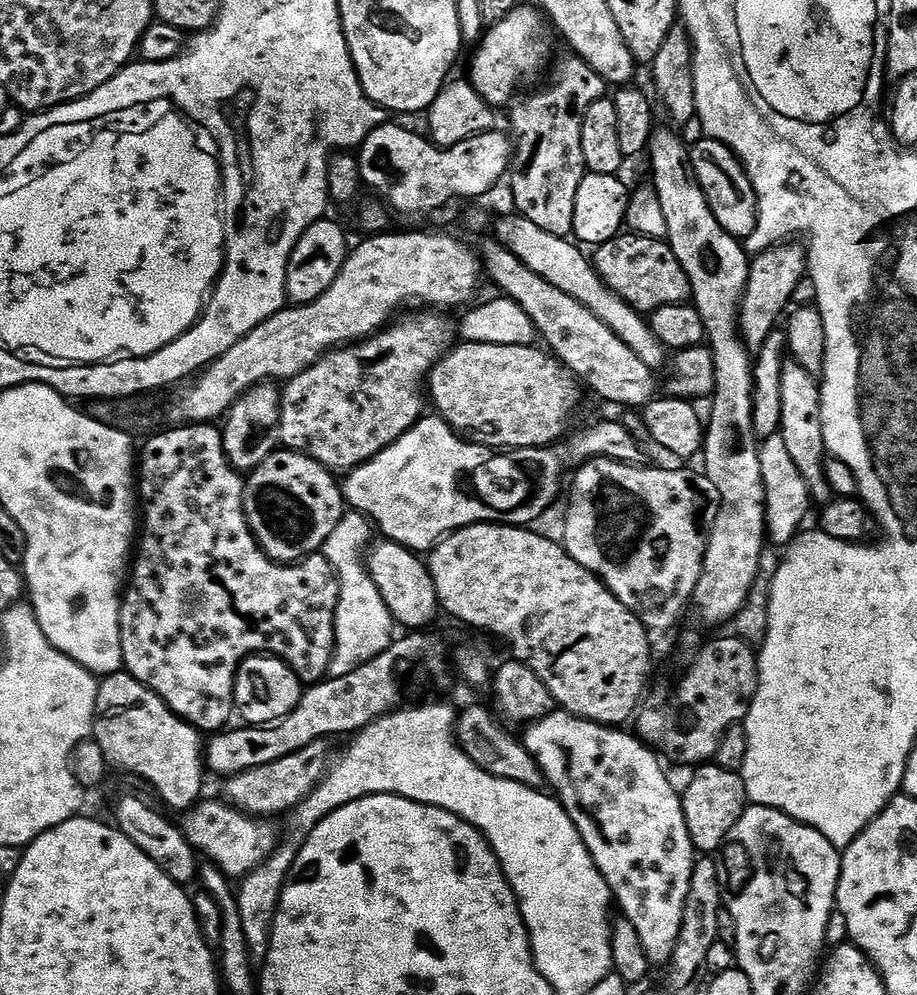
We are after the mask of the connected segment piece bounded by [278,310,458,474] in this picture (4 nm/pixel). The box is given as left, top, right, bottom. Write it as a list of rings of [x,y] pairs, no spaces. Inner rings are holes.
[[[424,310],[405,316],[408,316],[405,320],[389,323],[387,328],[367,340],[333,348],[317,364],[283,385],[278,440],[287,451],[302,452],[333,473],[347,474],[382,454],[382,450],[398,442],[402,434],[419,422],[426,412],[428,374],[447,352],[452,351],[458,340],[458,328],[440,310]]]

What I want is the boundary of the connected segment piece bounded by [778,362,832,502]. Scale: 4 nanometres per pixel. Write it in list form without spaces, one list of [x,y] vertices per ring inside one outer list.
[[[786,362],[782,366],[782,418],[778,434],[782,442],[786,442],[786,451],[793,459],[794,466],[804,476],[811,499],[827,501],[832,496],[832,487],[824,479],[826,449],[822,434],[820,386],[811,373],[802,370],[795,362]]]

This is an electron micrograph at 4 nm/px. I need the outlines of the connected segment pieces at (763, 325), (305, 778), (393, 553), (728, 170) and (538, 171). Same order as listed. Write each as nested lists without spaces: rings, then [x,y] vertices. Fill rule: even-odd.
[[[785,242],[764,252],[755,253],[748,266],[748,281],[744,297],[740,300],[740,338],[745,348],[758,350],[762,342],[772,332],[777,331],[779,322],[785,315],[786,309],[793,303],[792,295],[798,290],[798,282],[806,278],[808,260],[803,251],[795,248],[795,243]],[[785,307],[785,308],[784,308]],[[781,315],[781,316],[780,316]]]
[[[316,740],[294,754],[286,754],[286,758],[278,758],[278,762],[269,762],[267,766],[254,766],[254,770],[227,777],[223,781],[223,799],[233,808],[253,818],[276,818],[272,816],[279,812],[291,813],[292,809],[298,807],[311,794],[317,782],[328,771],[328,746],[325,741]]]
[[[377,539],[367,549],[366,563],[368,573],[382,594],[382,602],[390,610],[393,621],[404,630],[424,630],[438,613],[438,601],[434,590],[434,580],[430,578],[427,563],[417,553],[395,544],[393,540]]]
[[[700,138],[696,145],[693,143],[690,155],[698,186],[702,194],[706,194],[706,202],[710,210],[714,210],[714,218],[718,218],[718,226],[722,226],[726,234],[735,236],[737,240],[747,241],[756,229],[756,195],[750,178],[740,165],[740,159],[722,142],[707,138]]]
[[[567,55],[551,65],[545,88],[537,87],[532,90],[537,92],[521,95],[511,105],[511,135],[515,140],[510,181],[512,200],[519,215],[546,230],[546,234],[571,237],[574,198],[578,198],[578,186],[582,186],[586,174],[582,158],[582,122],[586,110],[609,95],[610,85],[594,74],[581,56]]]

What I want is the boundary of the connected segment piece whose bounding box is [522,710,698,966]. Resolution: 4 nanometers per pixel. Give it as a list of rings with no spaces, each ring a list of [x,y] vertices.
[[[554,710],[527,725],[523,729],[522,742],[530,758],[538,762],[547,787],[553,788],[551,791],[566,810],[570,822],[574,822],[602,878],[606,878],[613,901],[624,911],[621,912],[623,919],[638,930],[638,939],[642,941],[642,950],[646,950],[649,965],[664,966],[674,954],[674,946],[682,930],[686,894],[690,890],[692,867],[696,865],[698,853],[686,830],[681,793],[668,781],[660,765],[661,757],[639,736],[624,731],[628,730],[595,724],[592,720],[571,716],[566,711]]]

